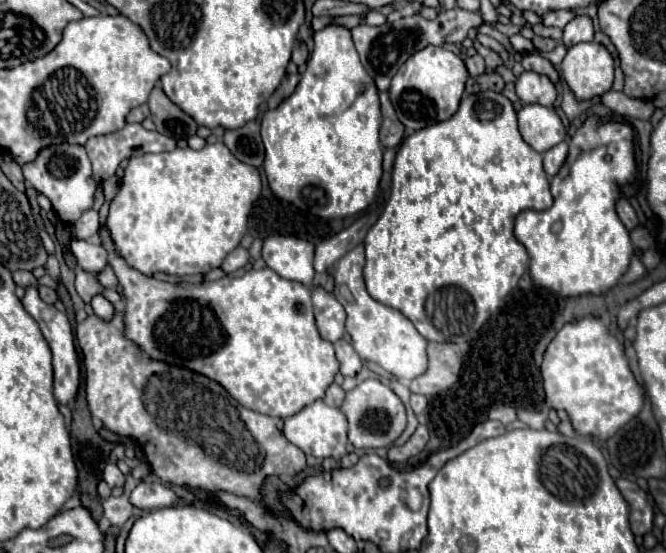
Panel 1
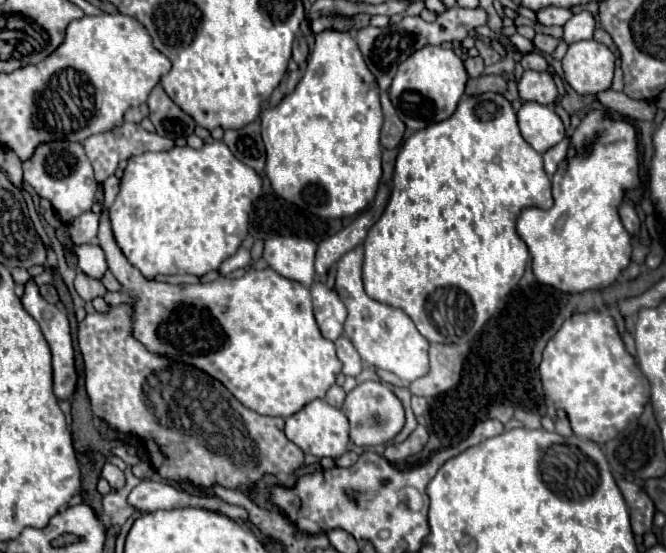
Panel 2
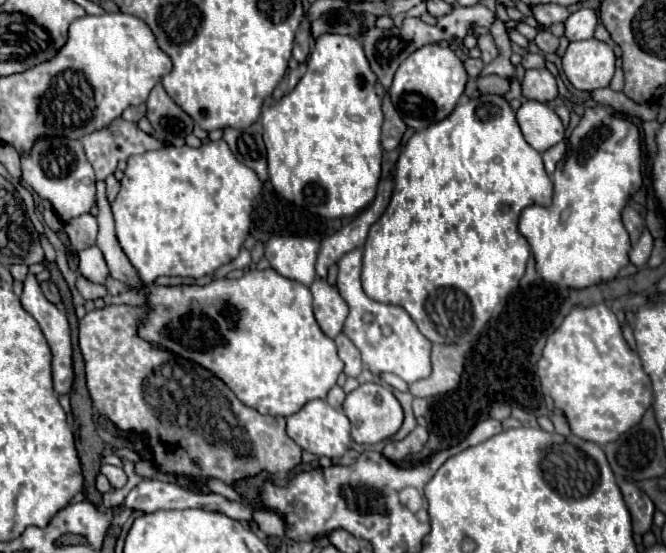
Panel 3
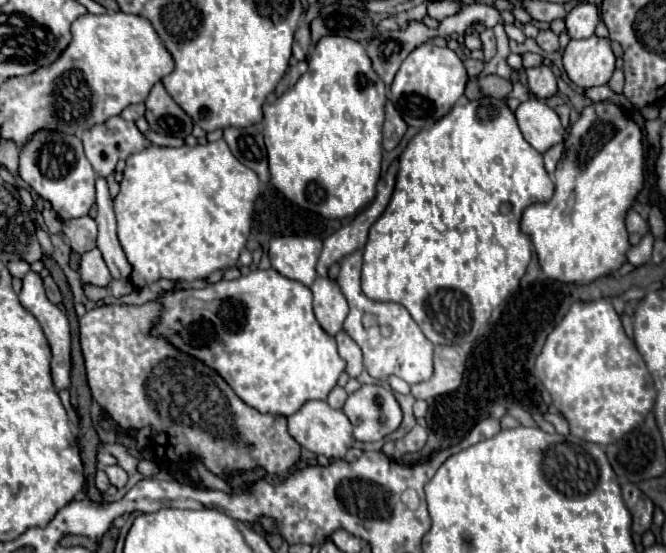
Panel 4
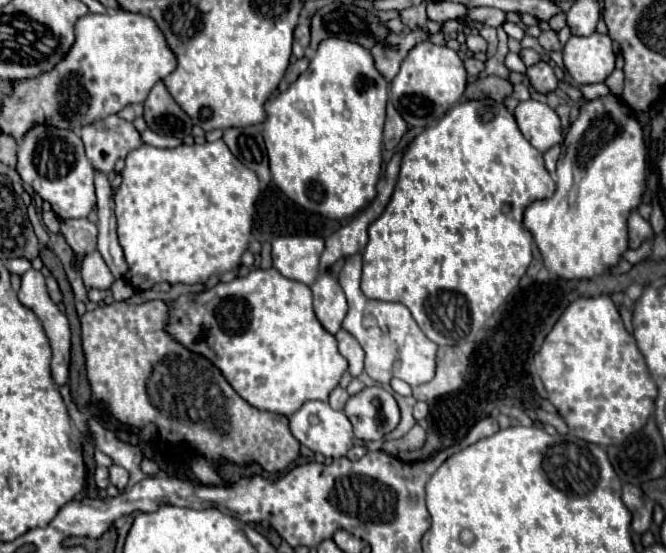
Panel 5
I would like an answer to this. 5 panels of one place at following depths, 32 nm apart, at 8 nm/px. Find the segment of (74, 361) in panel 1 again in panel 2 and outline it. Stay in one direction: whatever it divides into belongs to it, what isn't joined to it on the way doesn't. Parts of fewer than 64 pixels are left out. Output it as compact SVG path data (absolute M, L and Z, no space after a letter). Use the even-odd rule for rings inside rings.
M30 278L24 286L24 296L22 296L22 306L24 310L40 324L42 334L52 350L52 368L54 368L54 394L58 398L70 398L74 388L76 388L76 368L74 368L74 350L72 350L72 336L70 336L70 324L64 312L60 312L54 304L48 304L42 296L40 290L34 282L34 278Z

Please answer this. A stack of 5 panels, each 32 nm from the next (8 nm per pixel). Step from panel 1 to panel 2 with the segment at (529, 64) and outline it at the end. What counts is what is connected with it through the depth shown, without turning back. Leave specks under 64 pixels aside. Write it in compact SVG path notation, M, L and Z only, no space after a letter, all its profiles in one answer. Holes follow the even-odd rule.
M528 52L522 56L520 64L524 66L524 70L548 70L548 62L542 54L536 54L536 52Z

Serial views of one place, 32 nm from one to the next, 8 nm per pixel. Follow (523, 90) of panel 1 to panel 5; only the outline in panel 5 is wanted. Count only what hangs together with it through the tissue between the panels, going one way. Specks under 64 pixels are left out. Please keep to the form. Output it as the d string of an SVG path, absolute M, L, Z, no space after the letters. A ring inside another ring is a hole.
M544 60L536 62L534 66L530 66L528 72L526 72L526 76L528 76L530 84L532 84L538 92L554 92L554 90L556 90L558 80L556 80L556 76L554 76L552 66L550 66L548 62L544 62Z

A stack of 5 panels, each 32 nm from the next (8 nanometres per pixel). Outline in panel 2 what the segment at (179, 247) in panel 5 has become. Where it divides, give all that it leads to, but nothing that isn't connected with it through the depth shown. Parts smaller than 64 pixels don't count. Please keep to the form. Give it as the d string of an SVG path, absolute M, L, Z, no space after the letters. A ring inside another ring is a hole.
M222 140L204 144L200 150L184 146L168 152L144 152L128 160L120 192L110 206L114 238L128 262L148 280L158 274L204 276L206 272L216 270L226 258L234 256L240 248L248 234L252 202L260 196L260 190L260 176L250 166L238 162Z

